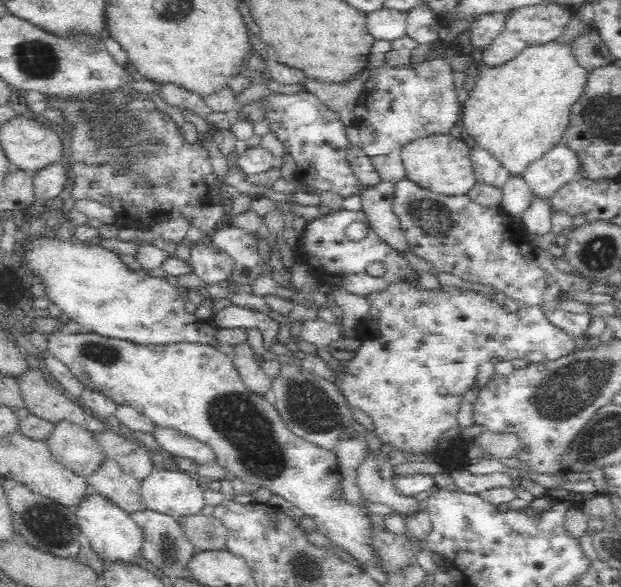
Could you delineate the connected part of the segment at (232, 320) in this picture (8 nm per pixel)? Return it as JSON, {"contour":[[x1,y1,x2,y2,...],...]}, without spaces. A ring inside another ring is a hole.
{"contour":[[233,303,225,305,213,317,216,328,243,328,259,330,263,335,263,343,266,350,276,341,280,330,280,324,271,319,269,315,261,311,254,311,245,307,238,307]]}

